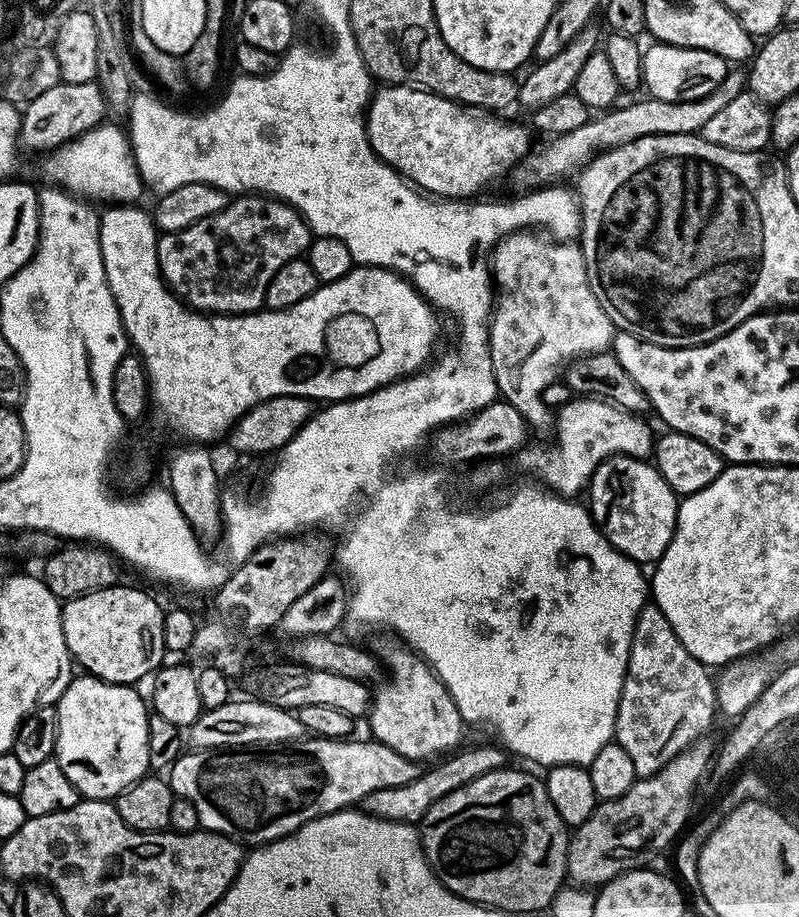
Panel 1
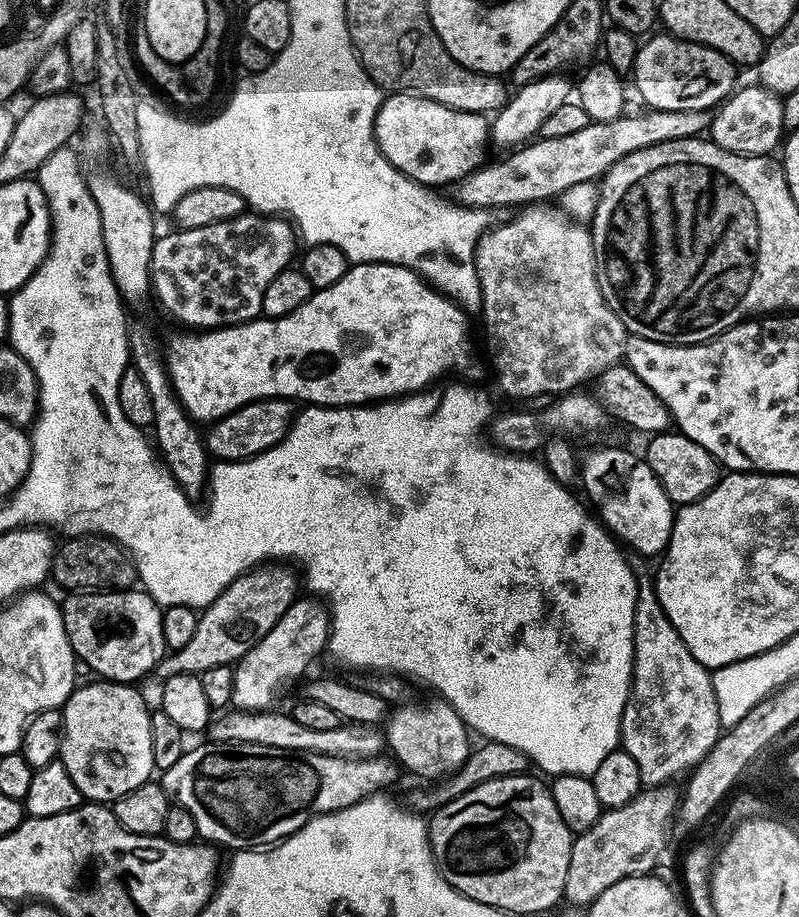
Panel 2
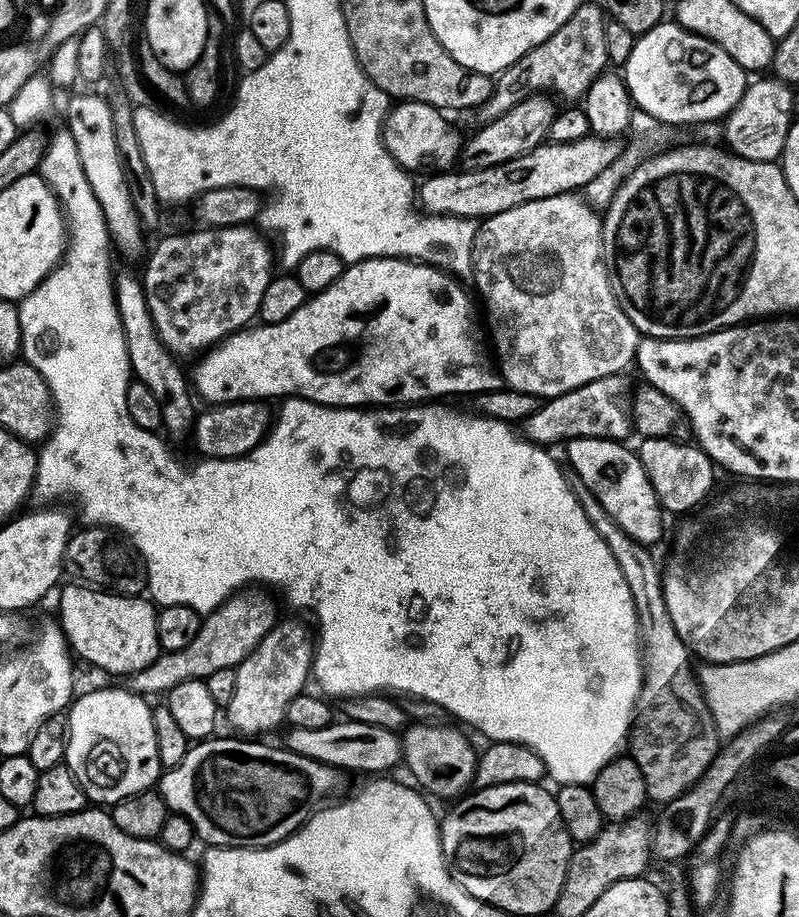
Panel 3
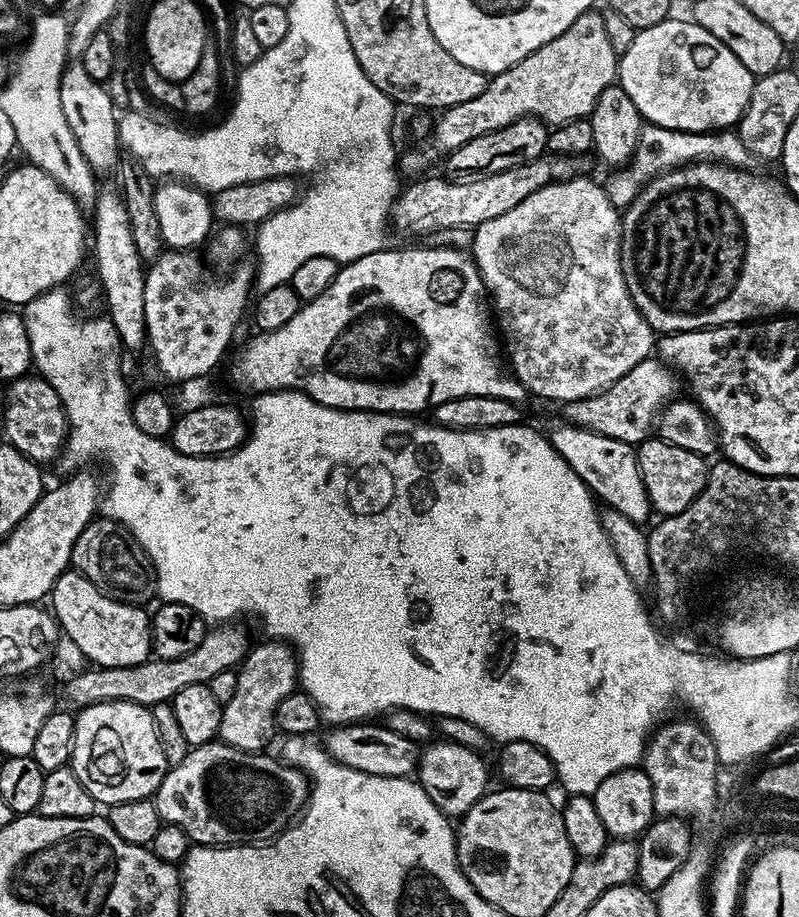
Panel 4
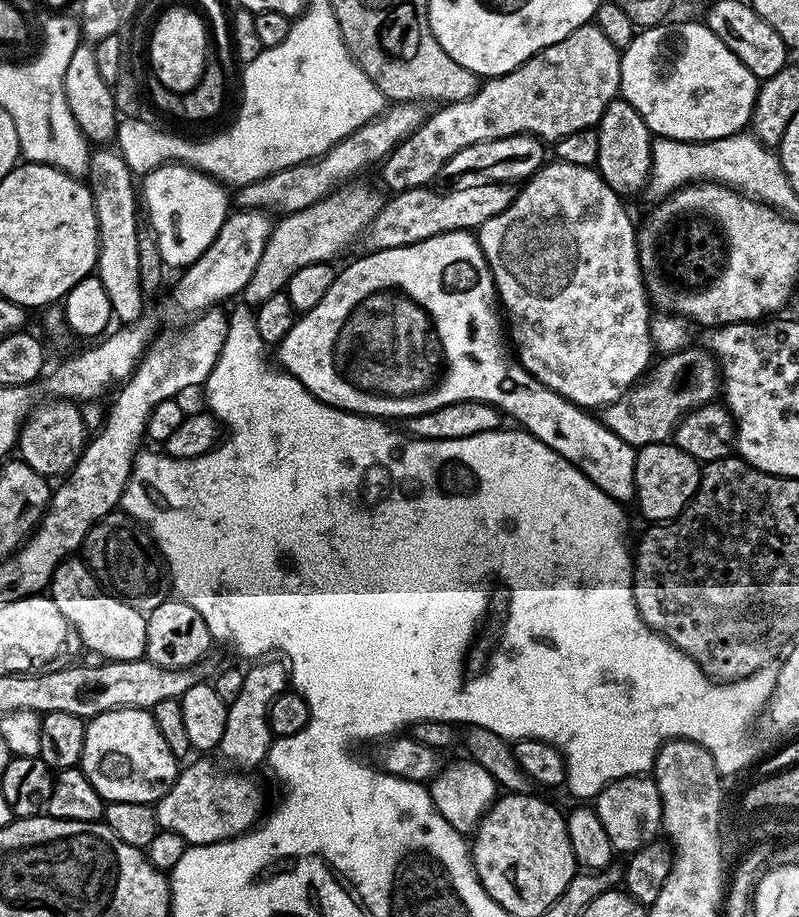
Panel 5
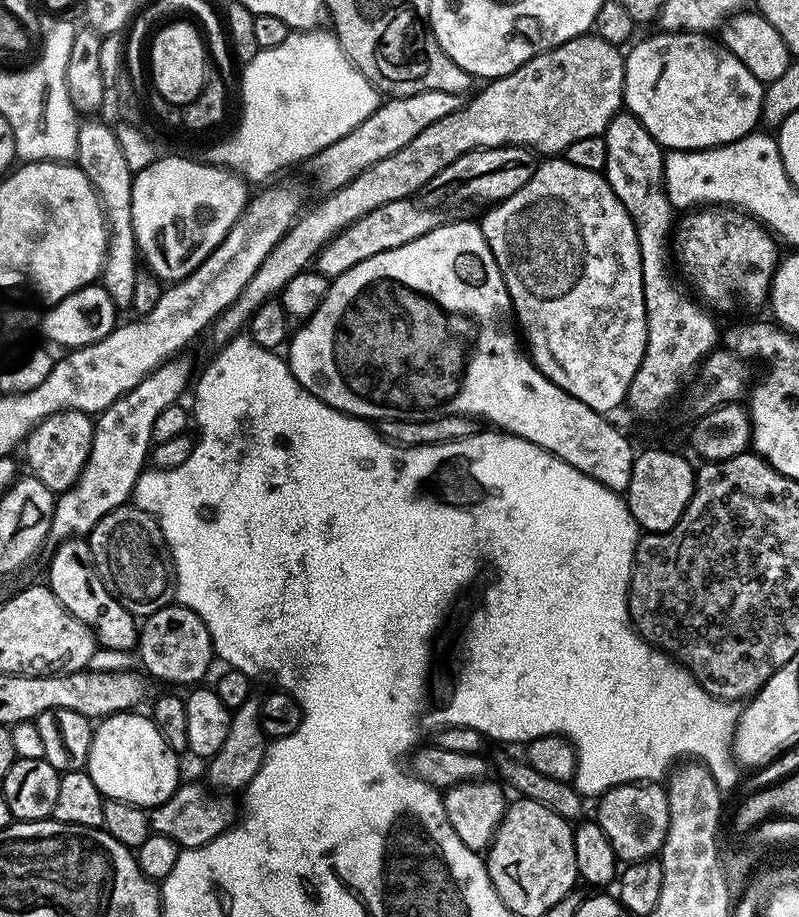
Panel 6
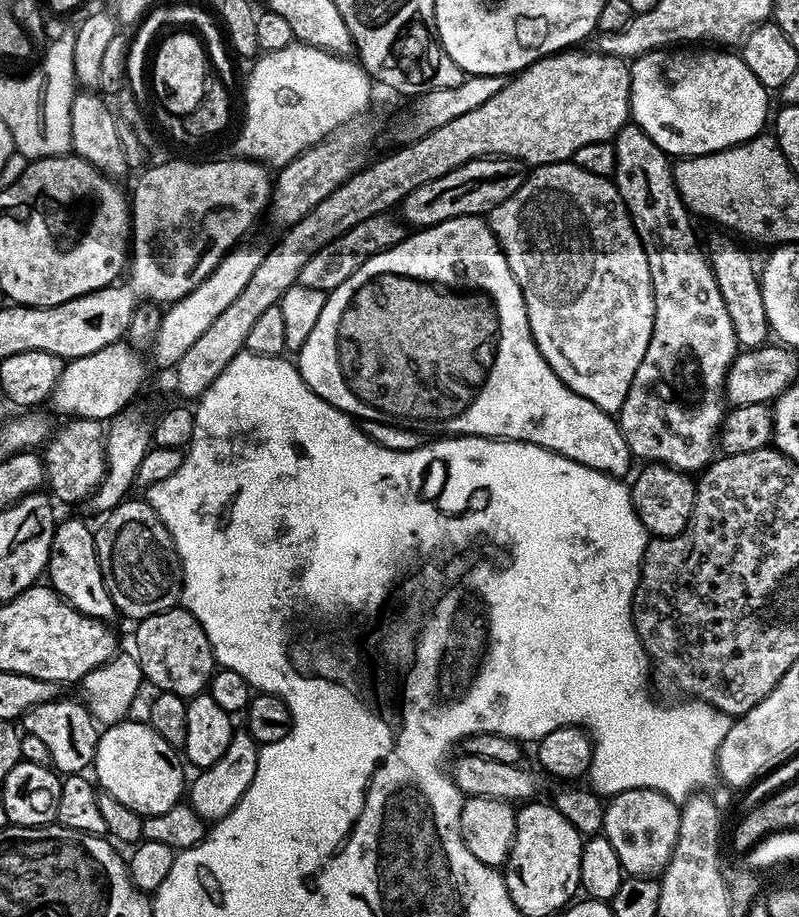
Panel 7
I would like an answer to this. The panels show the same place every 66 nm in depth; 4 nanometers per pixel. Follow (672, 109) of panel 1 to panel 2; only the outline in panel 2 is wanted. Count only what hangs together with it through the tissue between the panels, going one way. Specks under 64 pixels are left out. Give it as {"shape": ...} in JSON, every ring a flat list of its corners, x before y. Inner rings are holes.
{"shape":[[644,110,641,116,625,114,610,122,590,122,586,130,577,130,567,138,536,138,509,151,505,160,485,163,456,181,450,196,455,203,467,208,489,210,508,208,511,204,531,206,537,202,548,202,570,190,570,186,578,186,578,182,599,181,609,168,634,150,654,146,658,142,696,138,711,127,712,116,707,111,690,110]]}

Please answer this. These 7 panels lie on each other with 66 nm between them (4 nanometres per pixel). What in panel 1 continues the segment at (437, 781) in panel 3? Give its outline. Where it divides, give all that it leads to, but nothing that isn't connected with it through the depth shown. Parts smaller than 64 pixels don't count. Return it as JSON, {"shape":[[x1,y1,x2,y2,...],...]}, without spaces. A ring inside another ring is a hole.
{"shape":[[395,643,382,655,386,676,392,679,392,684,381,683,381,688,375,689,371,709,366,716,366,721,372,727,371,735,381,744,390,746,390,750,398,750,398,754,421,762,459,749,466,722,460,716,454,698,423,658,403,643]]}

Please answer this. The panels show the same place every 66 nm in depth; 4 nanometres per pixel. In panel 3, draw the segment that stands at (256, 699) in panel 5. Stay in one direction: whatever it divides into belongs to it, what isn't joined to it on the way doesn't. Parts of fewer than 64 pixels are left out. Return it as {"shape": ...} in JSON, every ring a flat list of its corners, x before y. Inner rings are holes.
{"shape":[[296,620,277,622,235,669,234,698,230,698,226,709,228,724,233,728,229,729,244,738,260,738,263,732,283,725,290,698,305,691,313,659,314,636,308,633,307,626]]}

